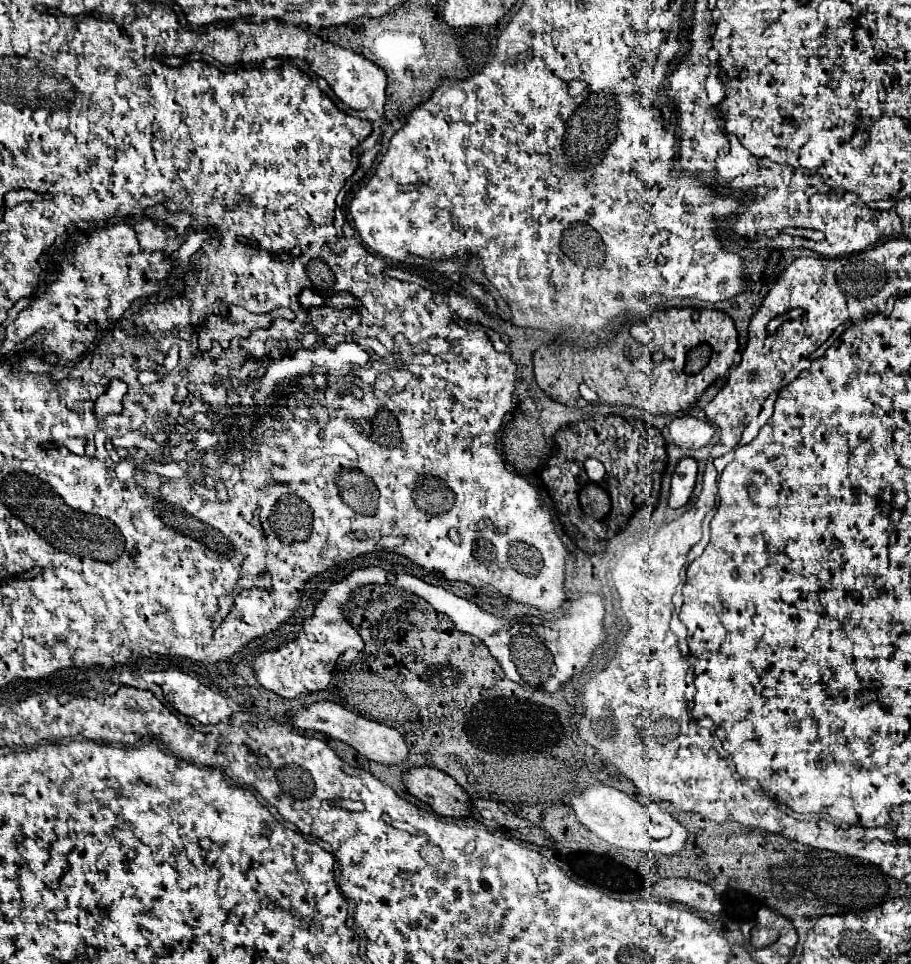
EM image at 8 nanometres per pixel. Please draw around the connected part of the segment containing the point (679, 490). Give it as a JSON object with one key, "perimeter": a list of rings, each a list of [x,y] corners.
{"perimeter":[[[682,458],[676,464],[676,470],[672,474],[672,488],[668,496],[668,506],[670,508],[680,508],[688,502],[694,484],[696,484],[696,460],[694,458]]]}

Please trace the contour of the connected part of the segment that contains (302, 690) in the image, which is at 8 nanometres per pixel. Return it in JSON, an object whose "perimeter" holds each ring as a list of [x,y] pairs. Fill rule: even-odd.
{"perimeter":[[[368,566],[368,568],[354,570],[354,576],[348,574],[344,580],[330,584],[328,590],[324,592],[324,598],[316,606],[314,614],[304,622],[304,630],[300,632],[298,638],[294,638],[292,642],[280,644],[276,650],[264,650],[252,660],[252,668],[260,686],[282,698],[296,698],[308,692],[324,690],[332,680],[338,654],[344,652],[346,648],[354,648],[358,652],[362,652],[364,648],[358,632],[344,620],[340,606],[350,598],[350,592],[354,588],[362,584],[384,584],[386,576],[387,572],[384,568]]]}

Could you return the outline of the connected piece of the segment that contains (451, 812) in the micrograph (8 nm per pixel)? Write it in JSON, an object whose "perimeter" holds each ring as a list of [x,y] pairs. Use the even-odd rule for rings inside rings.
{"perimeter":[[[410,768],[404,772],[402,782],[414,798],[432,806],[436,814],[450,818],[470,816],[468,794],[454,782],[454,778],[436,768]]]}

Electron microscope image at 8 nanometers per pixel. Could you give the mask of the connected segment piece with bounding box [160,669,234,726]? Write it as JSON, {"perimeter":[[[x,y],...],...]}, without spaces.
{"perimeter":[[[168,669],[163,672],[163,682],[160,684],[160,688],[162,688],[164,698],[166,698],[180,714],[190,716],[190,718],[194,718],[194,720],[198,720],[198,722],[202,722],[202,724],[205,725],[229,722],[230,724],[222,724],[222,726],[234,726],[234,724],[230,722],[230,716],[222,716],[222,711],[231,711],[230,715],[234,712],[227,698],[224,698],[221,694],[214,694],[210,688],[206,688],[204,684],[200,684],[196,678],[192,678],[192,676],[188,676],[188,674],[180,670]]]}

